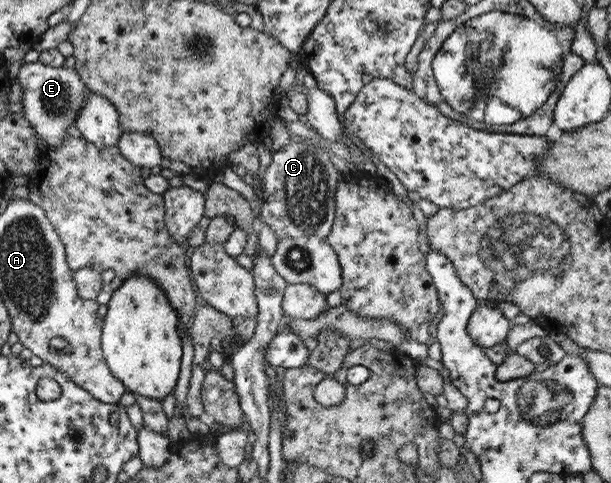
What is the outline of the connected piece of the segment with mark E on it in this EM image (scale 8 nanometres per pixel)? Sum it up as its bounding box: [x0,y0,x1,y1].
[16,61,87,151]

